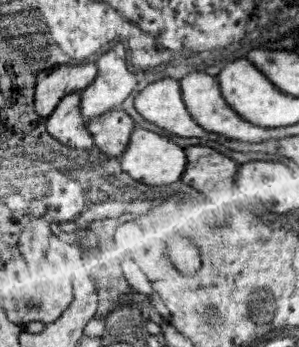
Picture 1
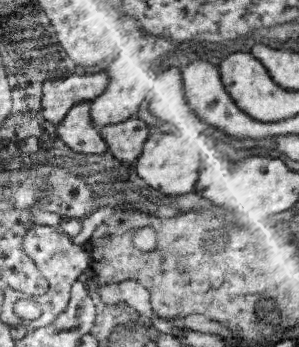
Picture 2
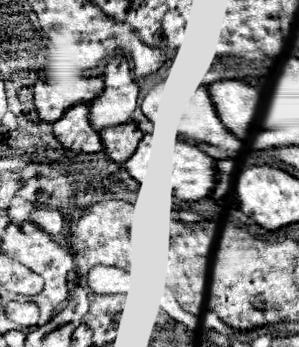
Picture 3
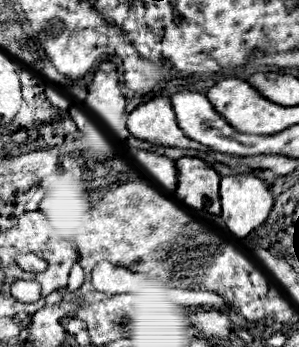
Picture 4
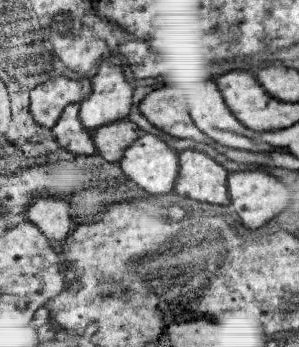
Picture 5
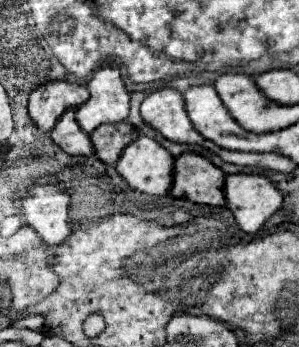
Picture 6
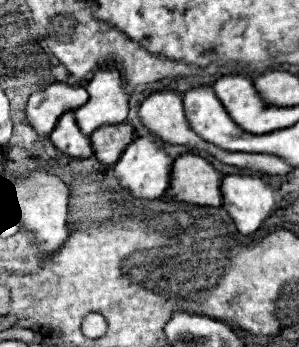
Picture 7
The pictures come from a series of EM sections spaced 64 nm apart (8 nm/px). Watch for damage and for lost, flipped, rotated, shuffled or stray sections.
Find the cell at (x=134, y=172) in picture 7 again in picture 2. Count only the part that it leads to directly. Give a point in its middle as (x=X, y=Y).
(x=167, y=165)

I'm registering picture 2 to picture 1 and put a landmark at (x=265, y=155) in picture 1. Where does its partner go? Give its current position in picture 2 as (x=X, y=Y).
(x=263, y=148)

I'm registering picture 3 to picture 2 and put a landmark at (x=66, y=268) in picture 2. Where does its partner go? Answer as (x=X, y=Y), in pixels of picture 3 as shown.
(x=56, y=264)

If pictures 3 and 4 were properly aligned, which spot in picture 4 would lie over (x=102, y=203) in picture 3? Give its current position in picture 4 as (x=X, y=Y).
(x=121, y=189)

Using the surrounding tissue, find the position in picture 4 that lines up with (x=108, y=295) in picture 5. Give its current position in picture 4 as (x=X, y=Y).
(x=106, y=286)

